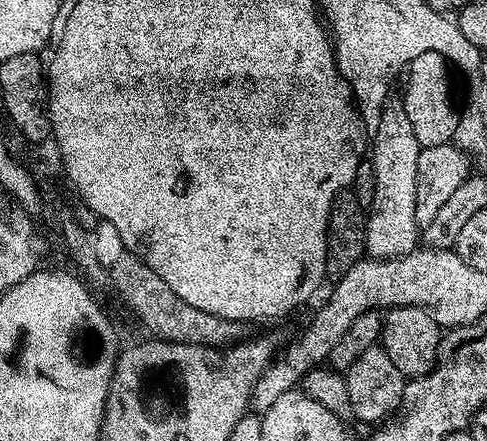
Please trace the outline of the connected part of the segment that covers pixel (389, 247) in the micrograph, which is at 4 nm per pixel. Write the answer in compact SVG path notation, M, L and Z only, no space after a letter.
M390 105L380 117L380 125L372 132L374 152L369 152L368 162L374 166L376 189L372 193L372 201L366 216L366 250L365 254L371 259L395 259L415 250L420 243L420 228L416 221L416 189L418 188L418 174L416 161L420 161L422 146L416 141L415 131L405 115L402 105Z

